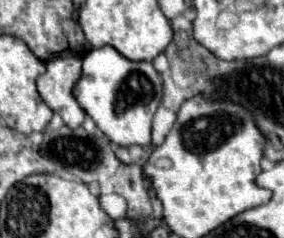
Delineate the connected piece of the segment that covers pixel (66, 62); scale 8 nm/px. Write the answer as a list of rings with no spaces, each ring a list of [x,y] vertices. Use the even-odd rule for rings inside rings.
[[[59,56],[45,62],[47,70],[37,78],[37,90],[43,102],[57,112],[69,128],[81,126],[85,112],[73,96],[73,86],[81,78],[79,56]]]

